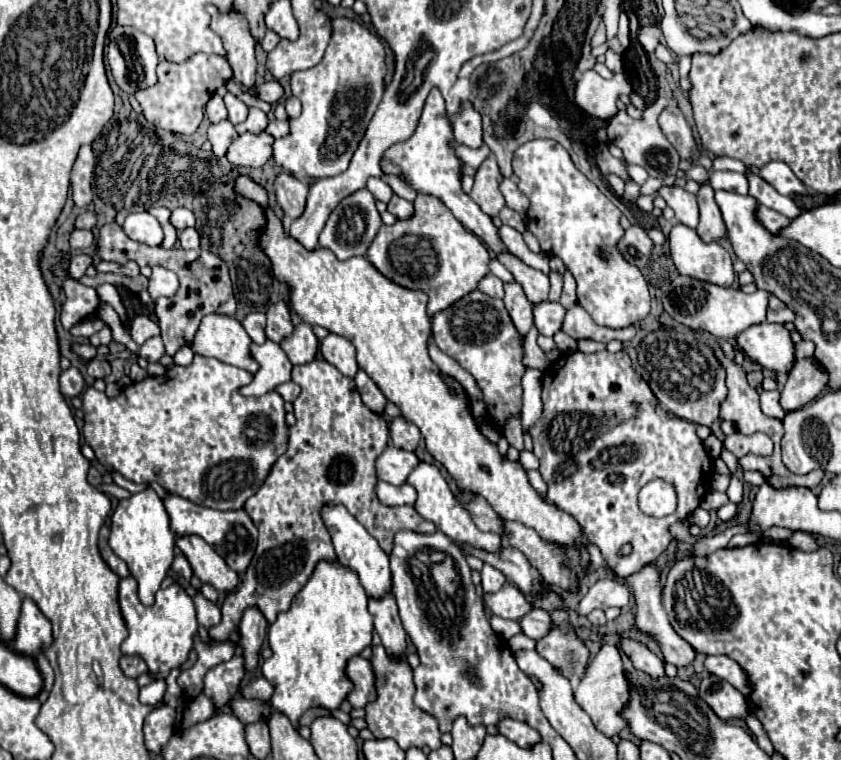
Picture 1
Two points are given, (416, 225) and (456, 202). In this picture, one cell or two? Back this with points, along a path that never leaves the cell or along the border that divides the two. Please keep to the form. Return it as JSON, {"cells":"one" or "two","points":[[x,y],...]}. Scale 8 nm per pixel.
{"cells":"two","points":[[418,193],[430,194],[440,198],[443,204],[455,215],[455,218],[467,230],[478,236],[484,242],[488,251],[491,252]]}

